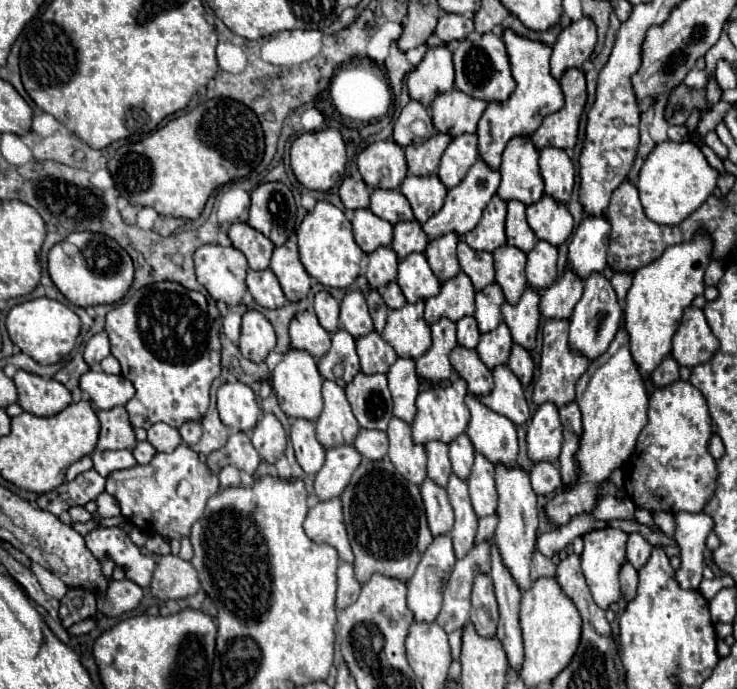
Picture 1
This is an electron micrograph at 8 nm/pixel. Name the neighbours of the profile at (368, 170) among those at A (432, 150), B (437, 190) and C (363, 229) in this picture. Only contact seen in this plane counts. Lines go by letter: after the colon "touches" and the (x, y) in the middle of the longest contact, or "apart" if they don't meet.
A: touches (405, 161)
B: touches (402, 180)
C: apart

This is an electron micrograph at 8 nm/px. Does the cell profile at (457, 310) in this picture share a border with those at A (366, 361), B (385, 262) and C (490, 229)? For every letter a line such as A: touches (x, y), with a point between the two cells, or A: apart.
A: apart
B: apart
C: apart

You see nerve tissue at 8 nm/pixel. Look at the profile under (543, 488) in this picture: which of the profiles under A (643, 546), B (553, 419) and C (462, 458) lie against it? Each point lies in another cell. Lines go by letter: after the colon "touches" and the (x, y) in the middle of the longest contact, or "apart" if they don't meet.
A: apart
B: touches (545, 461)
C: apart

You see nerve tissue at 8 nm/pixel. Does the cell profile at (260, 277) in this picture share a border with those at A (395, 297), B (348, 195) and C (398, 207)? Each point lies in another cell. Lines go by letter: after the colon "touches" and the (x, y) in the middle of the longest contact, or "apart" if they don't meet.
A: apart
B: apart
C: apart

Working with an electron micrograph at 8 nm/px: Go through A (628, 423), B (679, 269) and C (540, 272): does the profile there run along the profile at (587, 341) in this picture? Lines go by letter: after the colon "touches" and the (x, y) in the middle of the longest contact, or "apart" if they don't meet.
A: touches (610, 342)
B: touches (622, 312)
C: apart

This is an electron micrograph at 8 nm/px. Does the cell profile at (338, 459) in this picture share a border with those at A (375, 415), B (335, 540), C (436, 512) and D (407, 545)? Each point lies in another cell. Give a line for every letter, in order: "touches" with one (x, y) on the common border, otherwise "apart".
A: apart
B: touches (329, 499)
C: apart
D: touches (350, 478)

